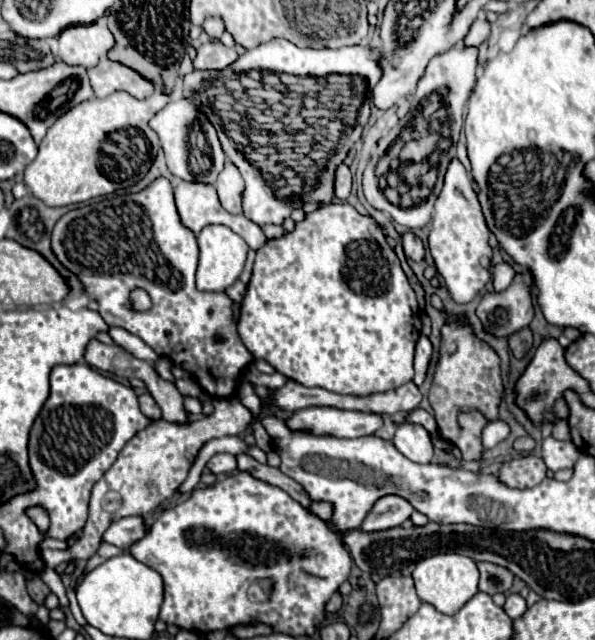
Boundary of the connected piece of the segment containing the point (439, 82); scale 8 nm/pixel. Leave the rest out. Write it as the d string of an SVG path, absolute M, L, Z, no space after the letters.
M457 43L447 53L435 55L429 61L429 65L425 69L425 75L419 79L415 95L413 95L413 105L417 105L431 91L439 91L443 95L445 103L453 105L453 125L451 125L453 145L457 145L459 131L463 127L463 109L465 109L465 105L467 105L467 101L473 93L473 87L475 87L475 67L477 67L477 47L467 47L463 43Z

